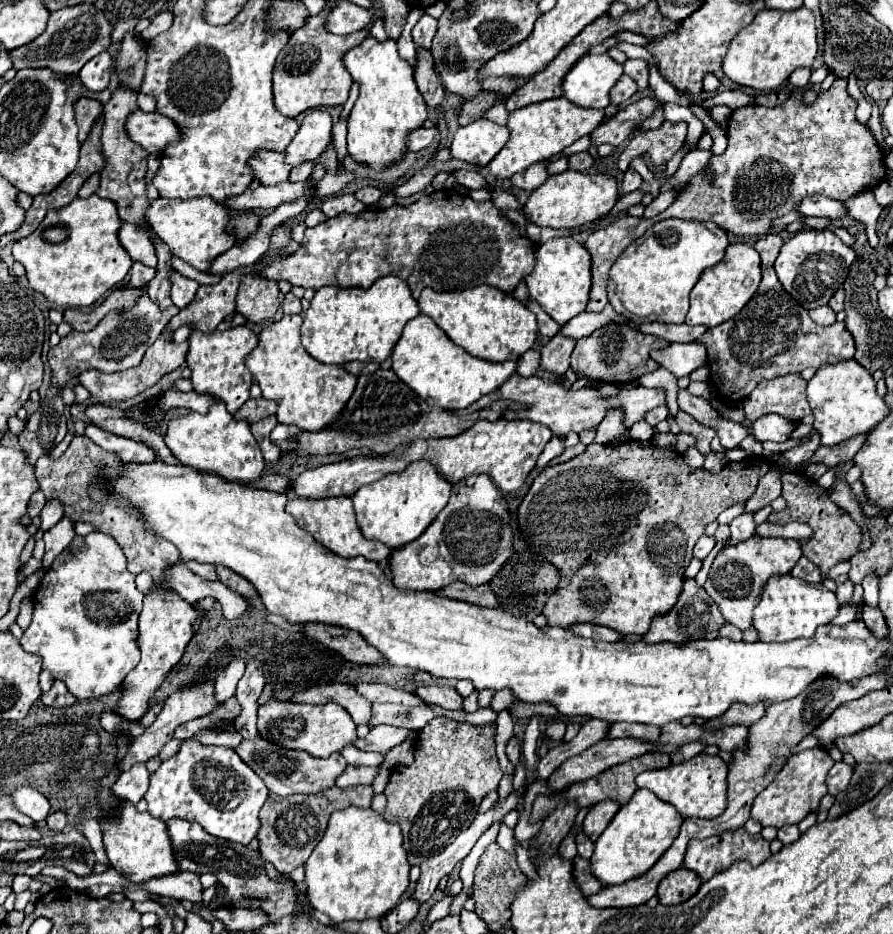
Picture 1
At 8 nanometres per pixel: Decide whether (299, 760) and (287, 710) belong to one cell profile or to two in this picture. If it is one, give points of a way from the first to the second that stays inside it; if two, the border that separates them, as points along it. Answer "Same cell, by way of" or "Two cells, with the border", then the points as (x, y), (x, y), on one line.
Two cells, with the border (259, 738), (264, 738), (266, 741), (288, 749), (308, 752), (314, 757), (328, 758), (332, 753), (341, 752)

